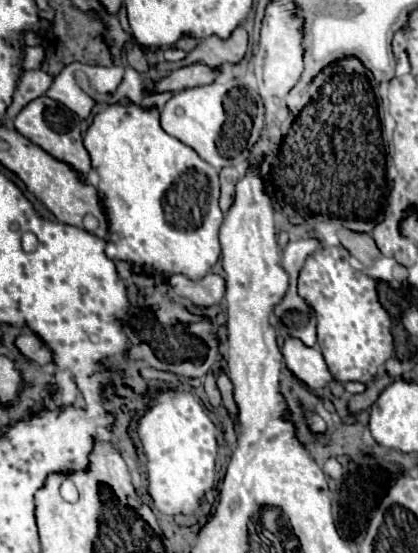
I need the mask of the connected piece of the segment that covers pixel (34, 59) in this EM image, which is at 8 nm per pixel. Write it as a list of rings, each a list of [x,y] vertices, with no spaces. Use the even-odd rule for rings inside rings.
[[[41,45],[35,47],[26,47],[22,58],[22,67],[24,70],[33,70],[41,67],[45,60],[45,52]]]

